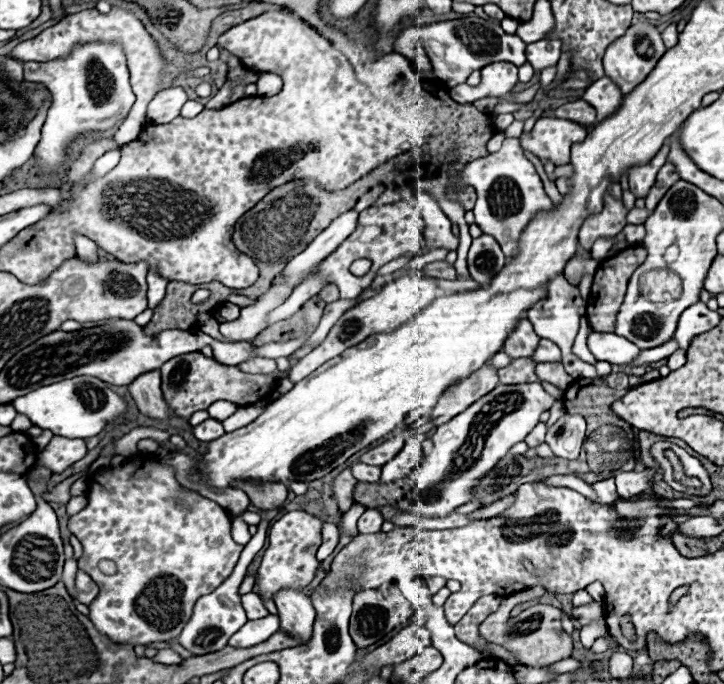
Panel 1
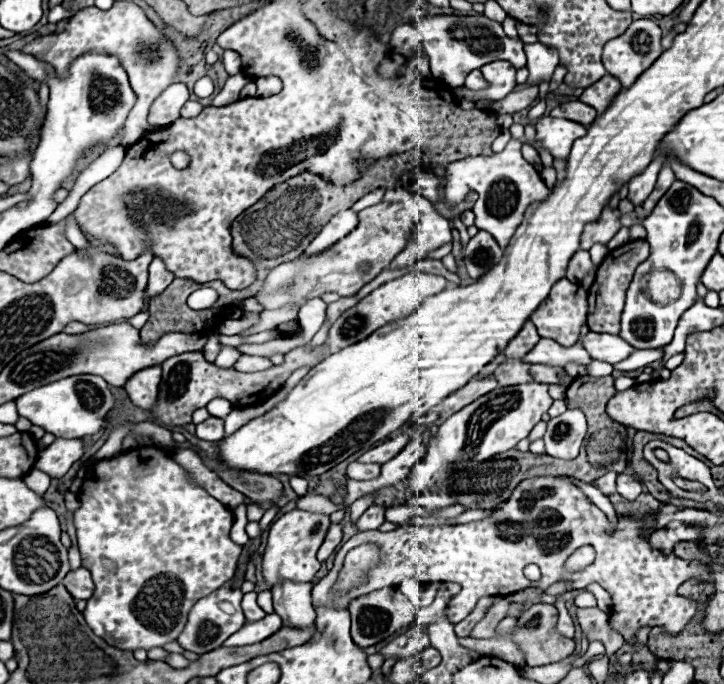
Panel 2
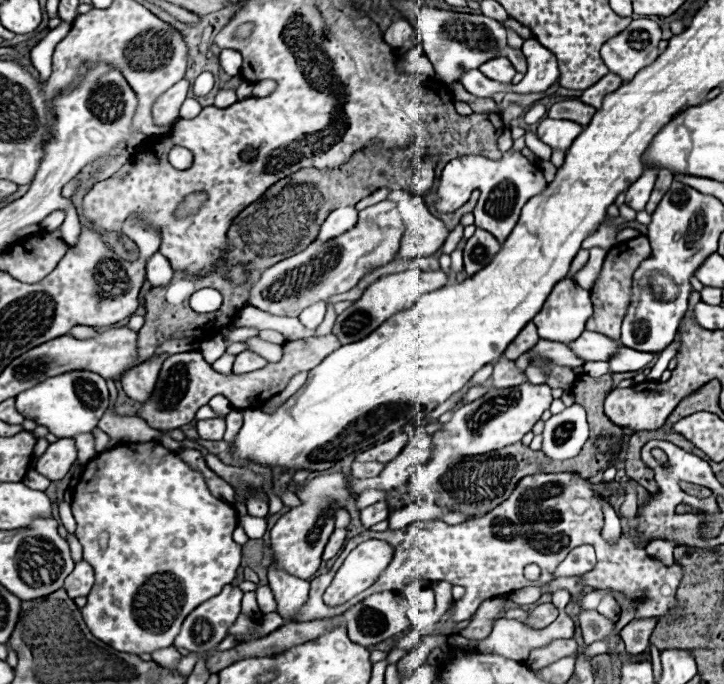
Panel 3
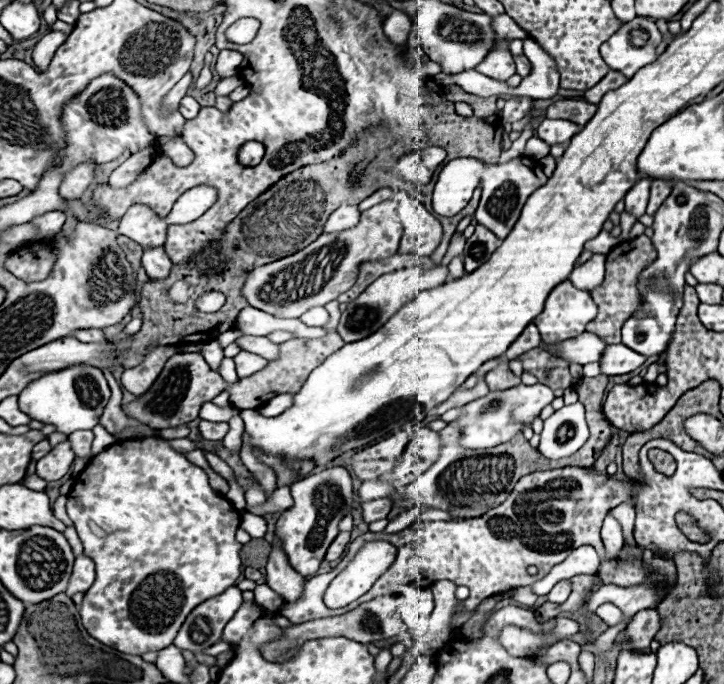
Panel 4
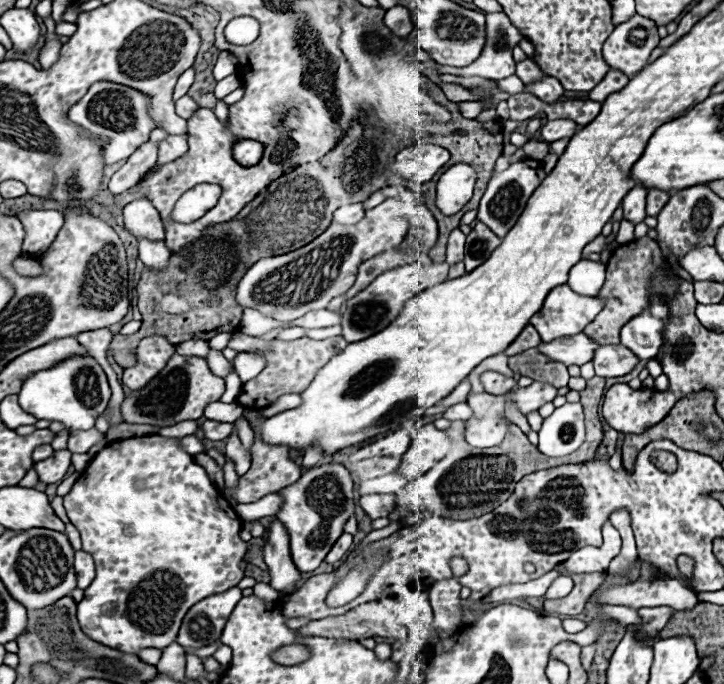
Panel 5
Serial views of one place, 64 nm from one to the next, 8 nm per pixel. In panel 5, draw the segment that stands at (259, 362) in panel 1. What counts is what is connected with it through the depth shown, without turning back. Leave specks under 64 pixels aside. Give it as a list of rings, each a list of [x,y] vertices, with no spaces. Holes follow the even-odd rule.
[[[240,352],[232,360],[232,364],[234,364],[234,370],[240,376],[240,380],[248,382],[250,378],[254,378],[262,372],[262,368],[266,366],[266,360],[260,354],[254,354],[254,352]]]

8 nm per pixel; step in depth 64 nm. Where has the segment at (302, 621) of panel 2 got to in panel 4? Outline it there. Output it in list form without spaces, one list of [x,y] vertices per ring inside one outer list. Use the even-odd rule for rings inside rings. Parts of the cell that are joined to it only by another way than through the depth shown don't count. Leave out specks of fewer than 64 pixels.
[[[274,538],[272,542],[272,552],[268,558],[268,574],[266,574],[266,584],[278,592],[284,600],[284,604],[292,604],[294,600],[298,600],[298,596],[302,596],[304,592],[304,578],[294,572],[286,560],[286,556],[282,556],[282,548],[280,542]]]

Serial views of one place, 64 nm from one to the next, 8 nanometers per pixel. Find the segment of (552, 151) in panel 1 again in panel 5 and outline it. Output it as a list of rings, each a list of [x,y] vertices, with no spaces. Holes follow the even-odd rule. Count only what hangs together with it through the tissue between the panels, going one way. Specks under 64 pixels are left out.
[[[548,120],[542,128],[540,128],[540,136],[544,142],[556,142],[562,138],[568,138],[576,132],[576,124],[572,120]]]

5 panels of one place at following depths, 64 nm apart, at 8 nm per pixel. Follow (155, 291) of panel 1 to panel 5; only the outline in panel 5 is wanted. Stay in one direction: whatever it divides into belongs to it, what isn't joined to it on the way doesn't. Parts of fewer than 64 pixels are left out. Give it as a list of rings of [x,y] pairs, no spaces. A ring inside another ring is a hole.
[[[140,240],[140,260],[144,262],[144,266],[154,268],[154,270],[166,270],[168,268],[168,258],[170,258],[170,250],[166,248],[164,242],[152,242],[152,240]]]

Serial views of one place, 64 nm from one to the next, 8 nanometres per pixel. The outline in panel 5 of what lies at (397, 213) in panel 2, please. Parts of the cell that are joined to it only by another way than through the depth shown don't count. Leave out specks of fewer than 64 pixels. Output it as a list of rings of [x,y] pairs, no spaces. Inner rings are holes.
[[[388,198],[352,226],[330,226],[316,240],[282,256],[270,256],[256,262],[240,280],[236,300],[242,308],[254,308],[270,318],[288,322],[310,310],[326,308],[328,302],[344,294],[356,280],[356,268],[382,252],[400,246],[408,232],[408,218],[403,215],[403,201]]]

